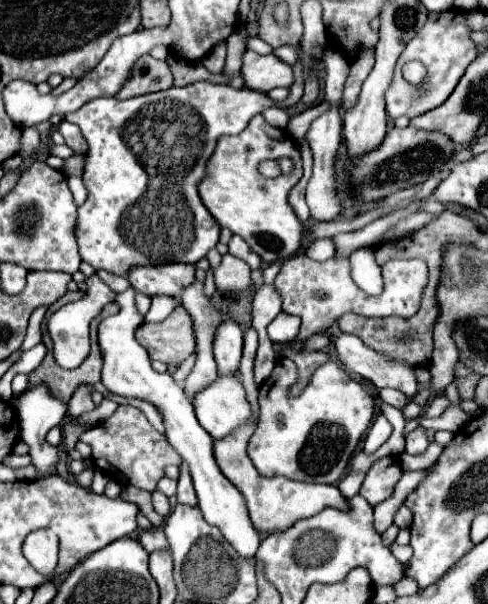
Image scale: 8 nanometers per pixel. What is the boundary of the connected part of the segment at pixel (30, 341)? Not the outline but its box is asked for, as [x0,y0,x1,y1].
[21,306,47,350]

